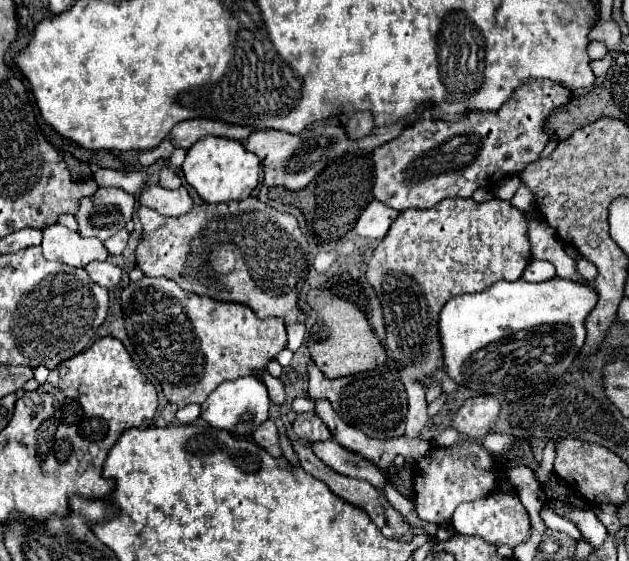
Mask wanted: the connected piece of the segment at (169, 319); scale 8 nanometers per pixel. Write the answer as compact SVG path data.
M144 276L138 282L130 282L128 288L120 292L120 304L126 334L132 346L136 346L134 352L160 382L168 402L174 402L180 408L194 402L202 404L206 396L224 380L236 380L238 376L248 376L260 368L266 368L266 362L276 358L286 348L286 324L282 318L258 318L246 304L220 302L208 296L190 294L168 278Z

